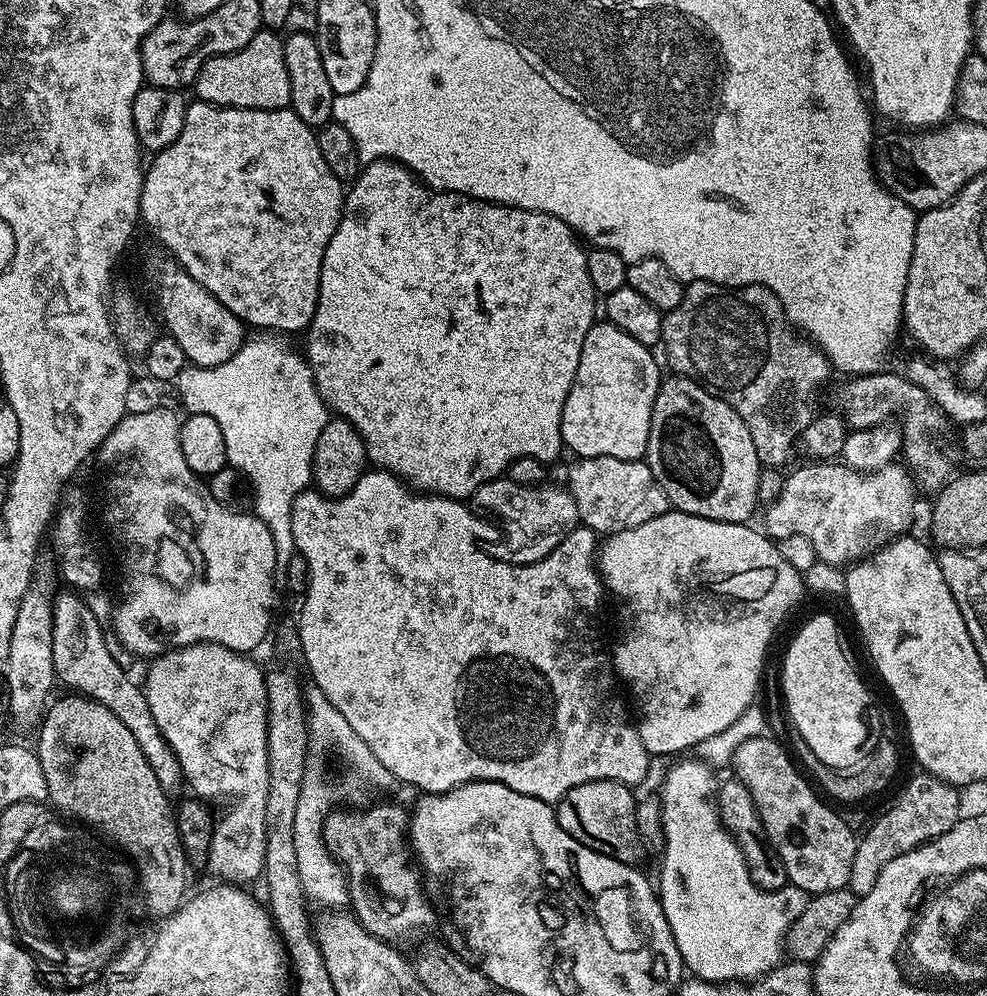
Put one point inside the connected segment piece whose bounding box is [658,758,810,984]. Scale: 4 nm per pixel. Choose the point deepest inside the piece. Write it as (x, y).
(728, 930)

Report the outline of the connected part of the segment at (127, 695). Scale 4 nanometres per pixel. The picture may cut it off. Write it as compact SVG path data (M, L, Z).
M64 590L60 597L55 597L52 606L52 661L57 681L68 687L65 689L106 706L106 710L110 710L110 714L114 714L118 722L122 722L122 726L126 726L126 730L134 734L160 785L166 790L173 790L172 788L182 784L180 763L176 761L172 747L168 745L150 714L141 685L137 681L135 684L128 680L123 666L108 649L109 637L104 636L100 629L99 618L79 598L81 599L75 591Z

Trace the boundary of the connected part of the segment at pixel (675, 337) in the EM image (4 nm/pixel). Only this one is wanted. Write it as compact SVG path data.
M705 280L691 281L685 287L682 302L678 302L678 306L674 306L674 310L670 310L664 316L663 348L665 354L668 355L668 364L672 367L671 371L675 375L685 376L701 384L707 392L714 394L719 400L729 404L742 418L742 422L746 422L746 426L750 430L750 438L754 438L754 450L758 450L758 458L761 465L779 469L785 467L784 463L791 458L792 451L797 451L800 436L810 426L812 417L817 415L816 395L819 394L820 387L828 380L830 365L828 359L824 356L823 350L816 347L811 340L805 338L788 323L784 307L781 306L779 298L769 288L763 288L761 284L748 284L742 289L733 290L725 285L711 284Z

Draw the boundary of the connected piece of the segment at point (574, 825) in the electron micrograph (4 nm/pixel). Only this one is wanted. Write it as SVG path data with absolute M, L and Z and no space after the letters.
M599 780L574 786L574 790L570 790L555 805L555 810L562 830L582 842L582 846L632 866L646 850L641 830L636 825L637 803L637 797L629 785L613 780Z

